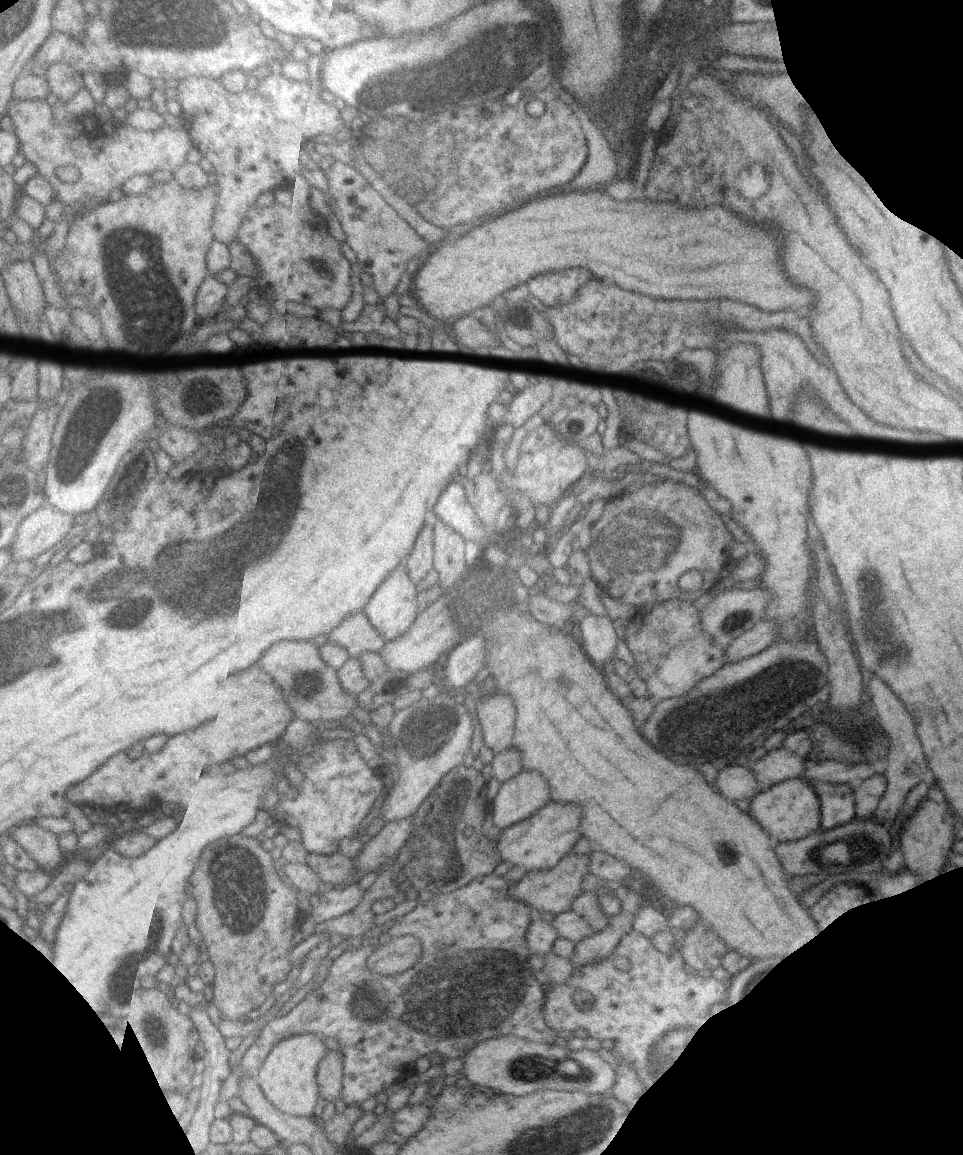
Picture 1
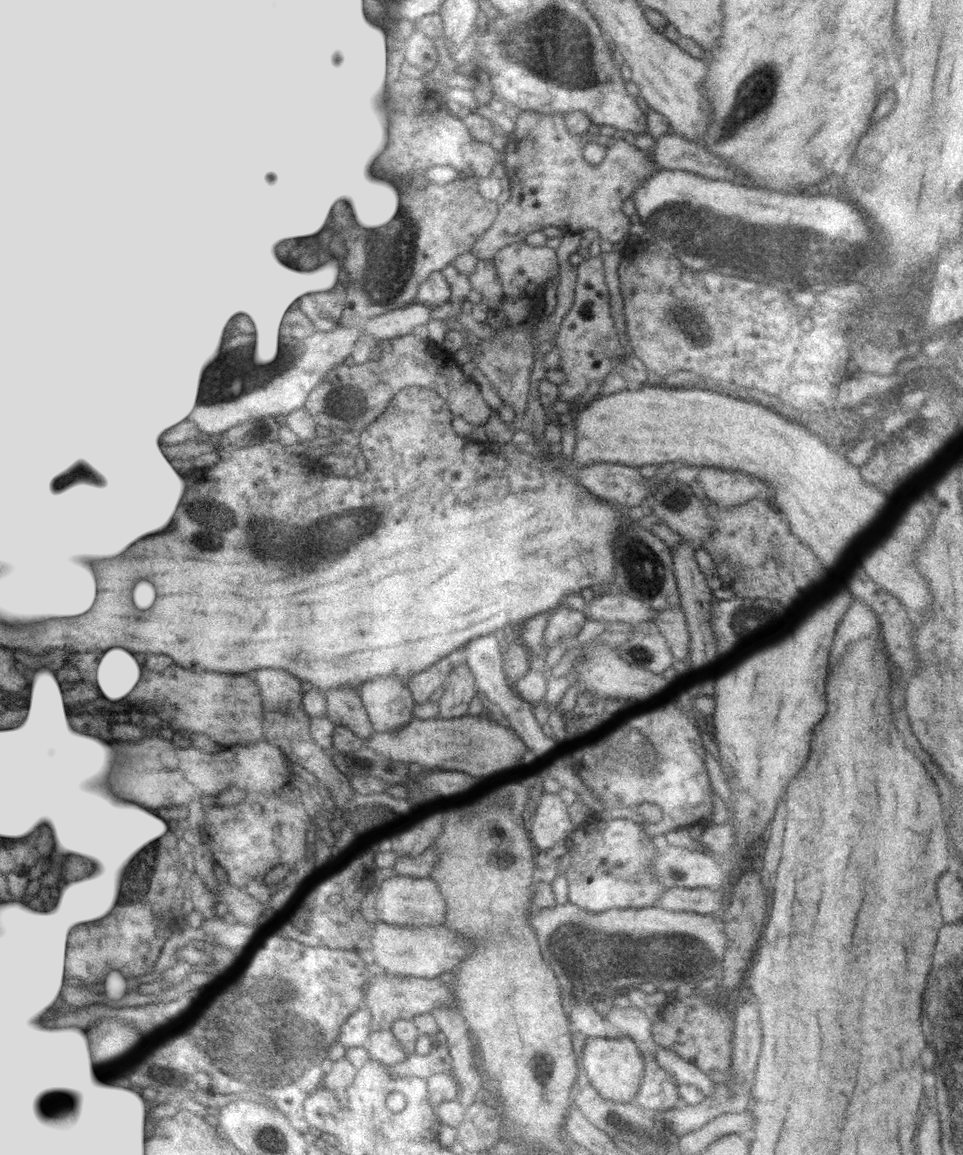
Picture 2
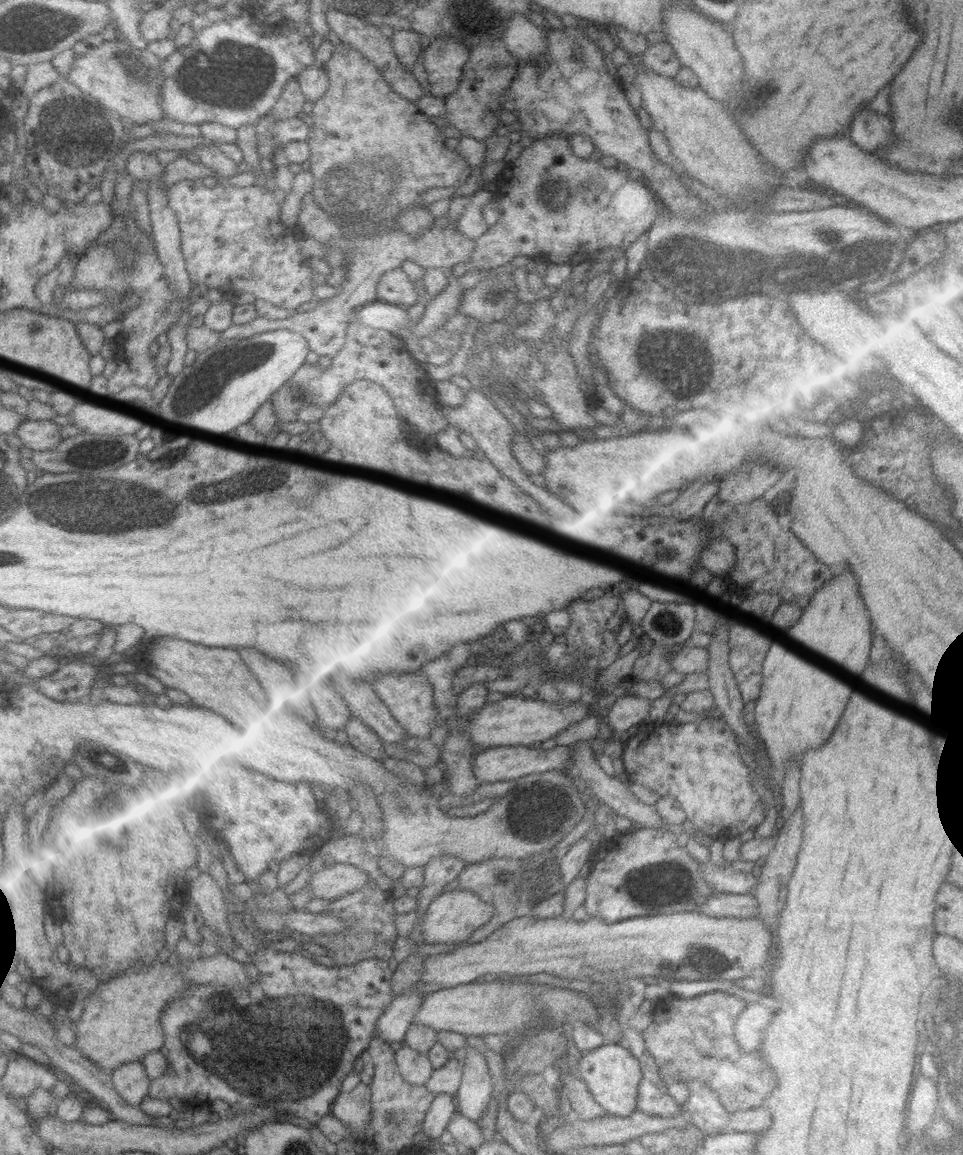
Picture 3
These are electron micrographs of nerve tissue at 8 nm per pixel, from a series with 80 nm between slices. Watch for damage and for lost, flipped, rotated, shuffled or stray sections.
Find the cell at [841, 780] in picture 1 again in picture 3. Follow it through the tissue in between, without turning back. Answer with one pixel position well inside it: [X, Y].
[705, 1113]

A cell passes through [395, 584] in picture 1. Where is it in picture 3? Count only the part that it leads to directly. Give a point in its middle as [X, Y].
[410, 699]

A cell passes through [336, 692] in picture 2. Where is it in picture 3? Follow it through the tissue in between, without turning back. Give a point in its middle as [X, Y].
[362, 701]

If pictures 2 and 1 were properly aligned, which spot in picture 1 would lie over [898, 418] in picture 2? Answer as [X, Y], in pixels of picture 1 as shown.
[650, 129]

